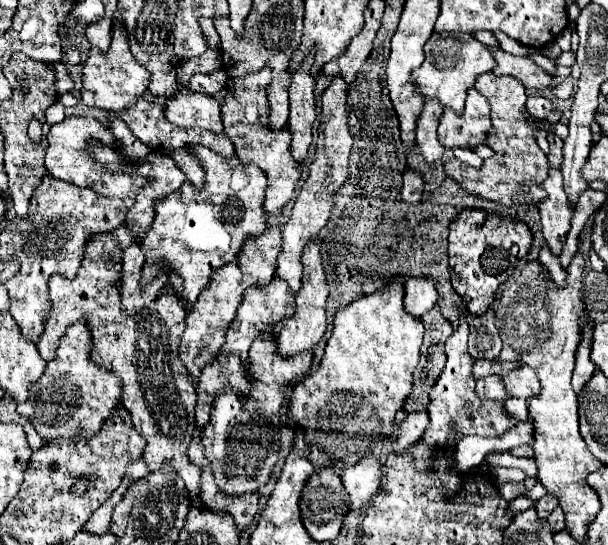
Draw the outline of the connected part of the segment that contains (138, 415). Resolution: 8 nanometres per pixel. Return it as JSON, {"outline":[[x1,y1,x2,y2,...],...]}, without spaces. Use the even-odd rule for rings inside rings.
{"outline":[[104,232,96,234,86,246,86,254,78,274,68,280,60,274,50,278,50,326,68,328,76,320,86,320,94,336,90,360,120,376,122,394,120,402,132,414,134,428,146,438,144,462,150,472,156,472,164,464,170,466,186,484,186,496,190,502,200,500,200,476,202,468,188,458,188,444,194,434,194,404,196,390,188,384,186,368,178,356,180,334,184,332,186,310,178,302,174,292,162,288,156,300,144,306,136,316,124,316,120,312,120,256,116,240]]}

